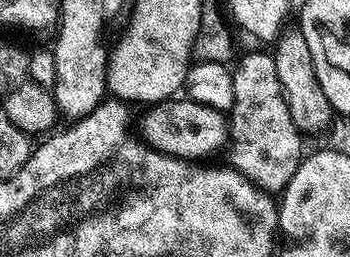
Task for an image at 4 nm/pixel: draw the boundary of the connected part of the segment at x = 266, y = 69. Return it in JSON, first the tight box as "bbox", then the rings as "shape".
{"bbox":[229,51,305,193],"shape":[[[255,51],[252,55],[245,56],[239,64],[237,63],[233,67],[233,105],[229,112],[230,166],[240,171],[259,190],[268,193],[282,192],[305,158],[304,136],[293,125],[293,117],[289,117],[289,105],[285,101],[281,81],[277,77],[274,54],[267,52],[266,55],[263,51]]]}

